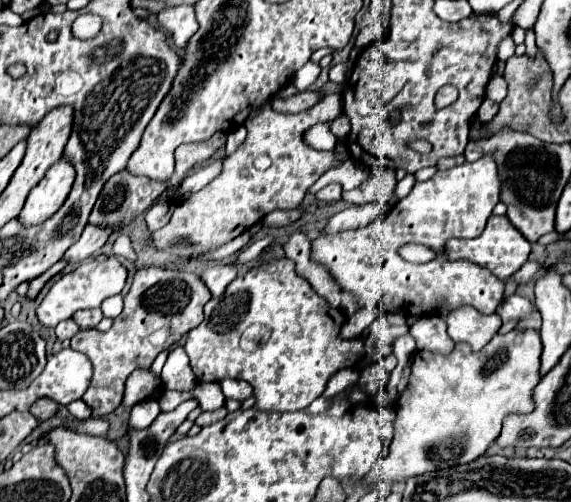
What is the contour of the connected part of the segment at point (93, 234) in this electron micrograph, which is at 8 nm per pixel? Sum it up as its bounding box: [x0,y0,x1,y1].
[60,225,110,265]

